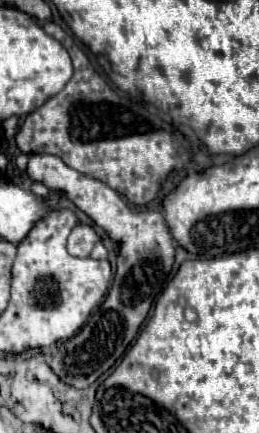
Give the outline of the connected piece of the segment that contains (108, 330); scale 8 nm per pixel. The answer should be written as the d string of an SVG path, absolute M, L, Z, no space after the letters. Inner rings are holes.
M32 155L26 173L32 181L44 183L50 191L64 193L68 201L72 201L82 213L86 213L92 223L106 233L110 241L120 245L114 283L108 297L94 311L94 315L88 319L78 335L58 345L50 361L50 369L58 375L62 383L76 389L88 389L124 355L124 351L136 337L142 321L146 319L154 299L164 289L174 263L172 235L160 211L130 205L106 183L70 169L62 163L62 159L56 159L56 155Z

